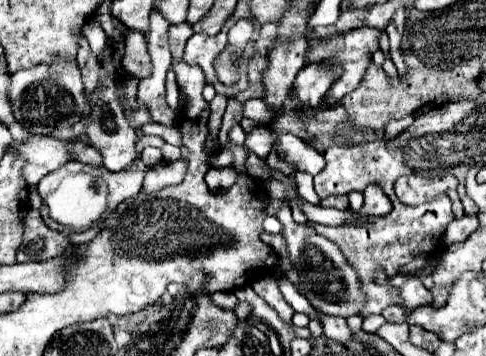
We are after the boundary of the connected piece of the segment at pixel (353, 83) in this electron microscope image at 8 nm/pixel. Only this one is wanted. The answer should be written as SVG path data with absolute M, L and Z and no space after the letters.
M361 28L353 30L353 32L345 32L343 36L335 36L331 40L315 40L315 38L307 38L307 64L319 64L323 68L341 68L343 74L333 82L331 86L331 98L329 102L325 102L325 108L335 106L347 92L355 90L363 78L363 72L369 64L369 56L373 54L375 46L379 46L379 29Z

